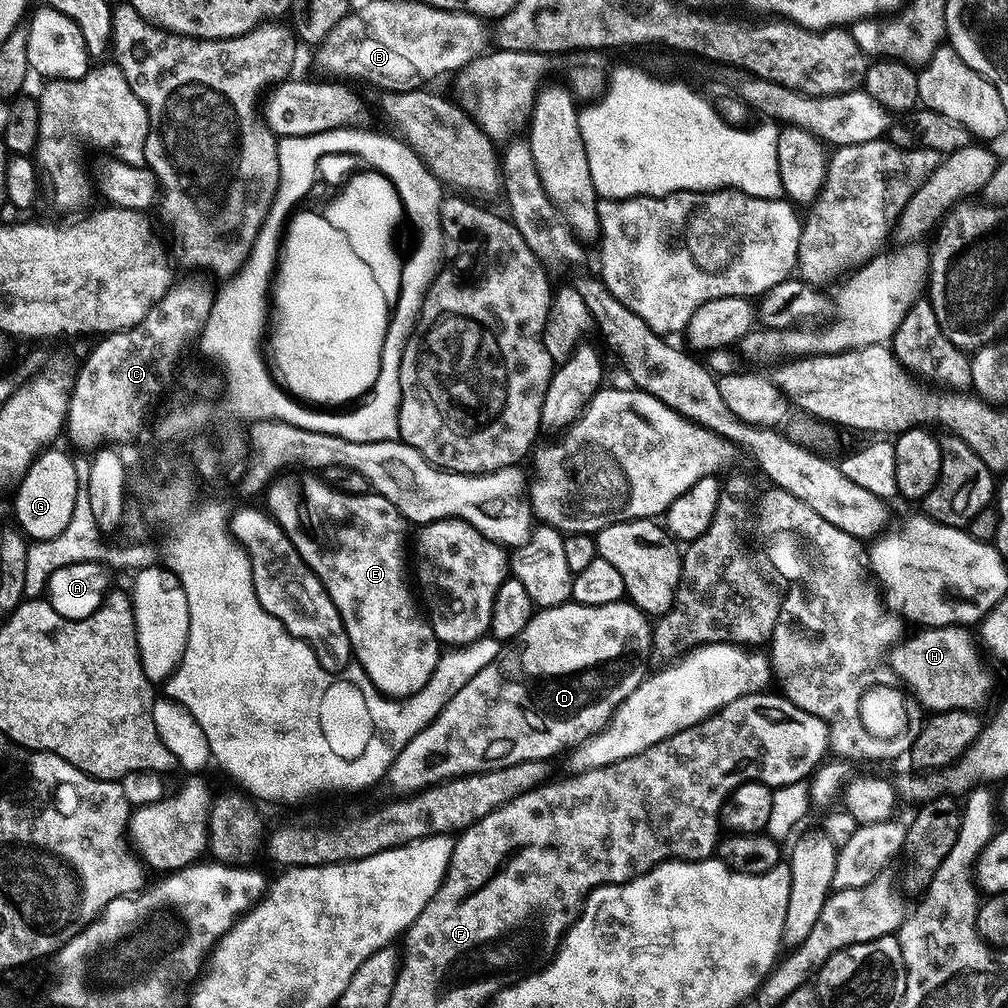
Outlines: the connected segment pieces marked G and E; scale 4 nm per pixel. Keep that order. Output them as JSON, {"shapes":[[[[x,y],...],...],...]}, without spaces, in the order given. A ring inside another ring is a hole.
{"shapes":[[[[48,448],[32,463],[15,491],[14,512],[21,531],[33,541],[52,540],[70,522],[77,492],[75,459],[55,448]]],[[[281,474],[267,485],[267,492],[267,511],[272,519],[280,525],[280,529],[290,538],[290,542],[294,542],[298,554],[302,554],[302,558],[310,566],[310,570],[314,570],[314,574],[322,582],[326,594],[330,594],[330,602],[334,602],[334,606],[338,606],[338,614],[342,618],[342,622],[346,626],[346,634],[350,638],[355,663],[357,665],[360,663],[361,670],[368,675],[369,682],[376,687],[373,689],[388,698],[403,698],[418,694],[418,690],[422,690],[426,686],[426,682],[430,682],[430,678],[438,666],[442,655],[442,645],[440,639],[434,634],[431,624],[428,623],[425,613],[421,609],[420,612],[416,609],[417,597],[414,592],[414,597],[412,597],[412,592],[408,589],[408,580],[404,577],[404,527],[406,527],[404,515],[396,509],[394,502],[377,496],[371,490],[366,492],[340,492],[336,488],[331,488],[330,485],[325,484],[323,479],[316,474]]]]}

